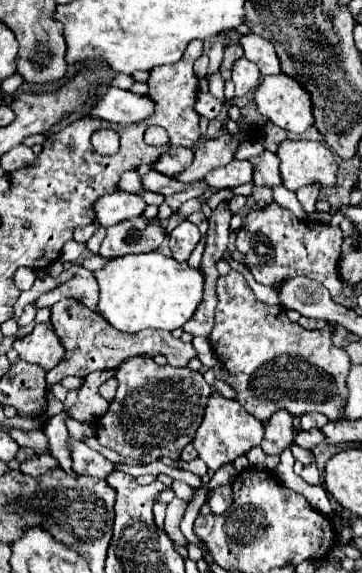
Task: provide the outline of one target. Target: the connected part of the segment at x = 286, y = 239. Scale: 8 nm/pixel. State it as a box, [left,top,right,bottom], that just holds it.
[237,204,343,296]

